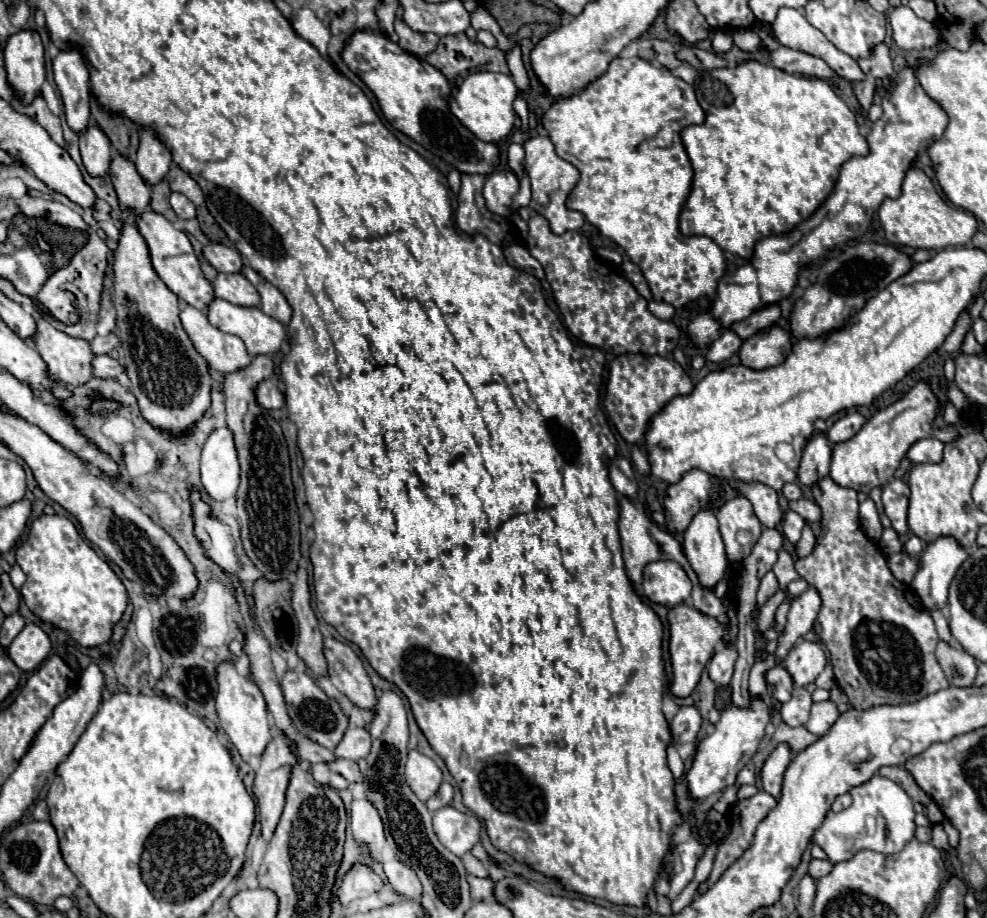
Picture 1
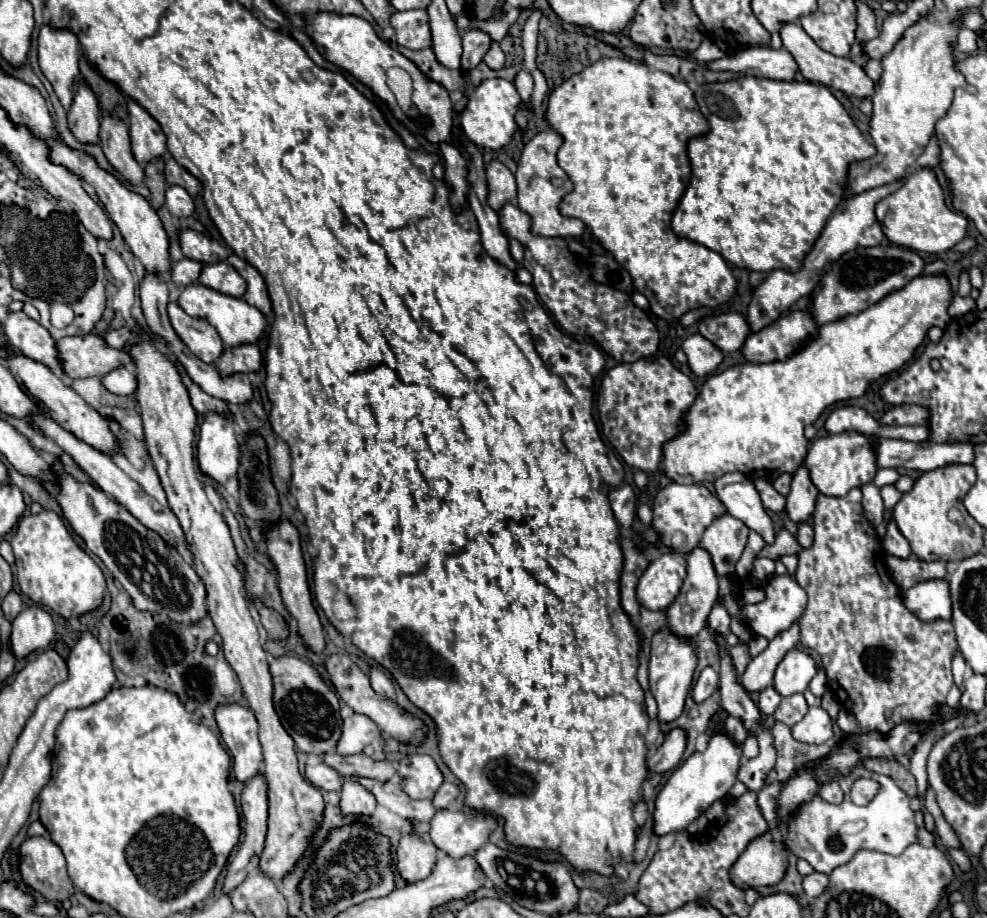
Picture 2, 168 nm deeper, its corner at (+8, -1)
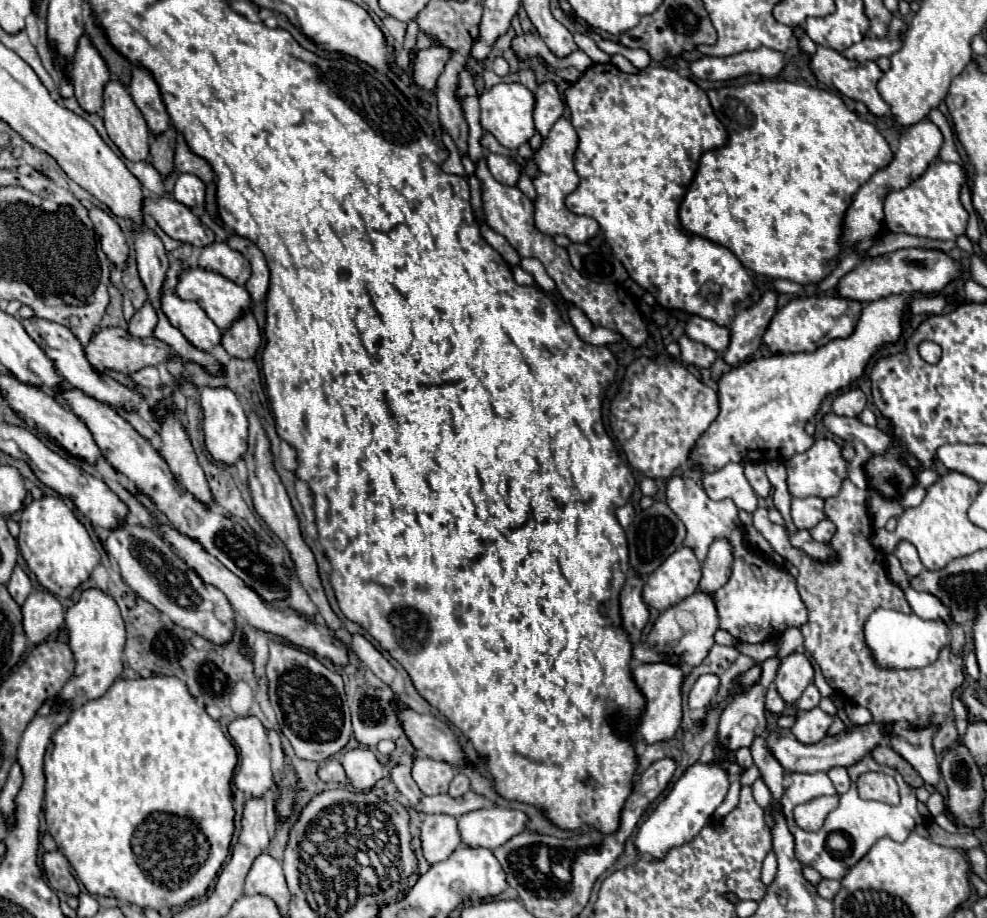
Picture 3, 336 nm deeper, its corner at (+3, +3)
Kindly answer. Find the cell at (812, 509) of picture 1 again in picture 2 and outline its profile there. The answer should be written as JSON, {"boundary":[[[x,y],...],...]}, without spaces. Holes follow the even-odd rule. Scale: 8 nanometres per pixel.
{"boundary":[[[754,480],[754,486],[756,486],[756,490],[760,494],[760,500],[762,500],[766,510],[772,510],[772,512],[782,512],[784,510],[784,504],[786,504],[784,496],[780,496],[768,480]]]}

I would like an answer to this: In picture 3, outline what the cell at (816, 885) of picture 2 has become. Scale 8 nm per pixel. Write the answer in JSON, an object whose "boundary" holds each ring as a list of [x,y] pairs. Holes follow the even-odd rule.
{"boundary":[[[823,878],[819,884],[817,884],[817,892],[819,896],[831,900],[835,894],[837,894],[837,888],[841,888],[839,880],[829,880],[829,878]]]}

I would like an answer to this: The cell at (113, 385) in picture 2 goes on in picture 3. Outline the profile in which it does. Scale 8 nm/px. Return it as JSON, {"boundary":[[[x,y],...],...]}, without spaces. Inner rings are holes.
{"boundary":[[[147,366],[139,372],[133,372],[131,374],[131,380],[139,386],[145,386],[145,388],[161,388],[161,380],[159,380],[159,372],[155,366]]]}

